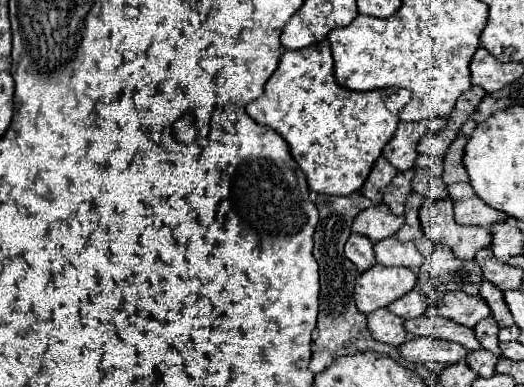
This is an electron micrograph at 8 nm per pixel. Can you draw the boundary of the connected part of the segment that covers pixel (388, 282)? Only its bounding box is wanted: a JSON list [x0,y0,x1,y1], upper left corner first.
[355,265,417,313]

